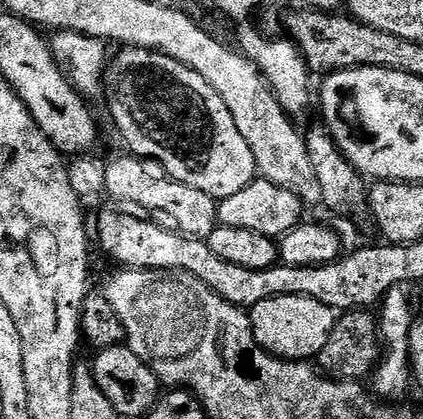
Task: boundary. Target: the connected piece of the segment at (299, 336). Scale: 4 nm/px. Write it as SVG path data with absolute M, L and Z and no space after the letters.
M270 297L249 310L251 333L255 342L268 353L288 361L307 361L325 347L331 328L336 323L336 314L329 307L308 297Z

